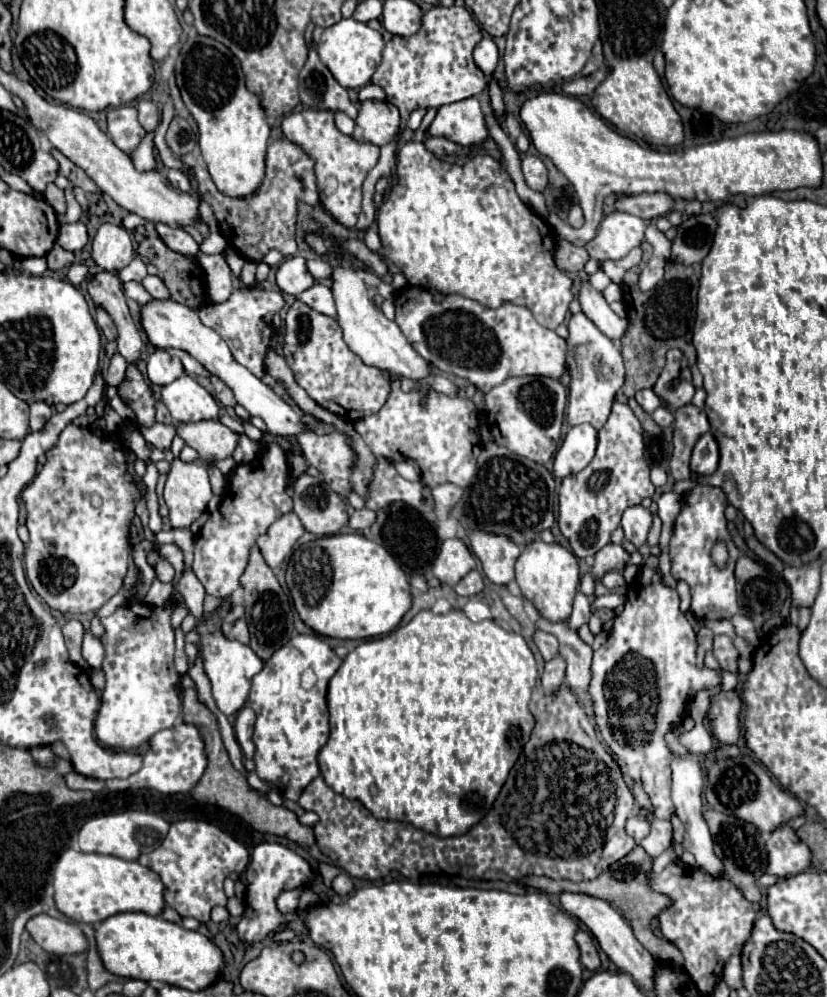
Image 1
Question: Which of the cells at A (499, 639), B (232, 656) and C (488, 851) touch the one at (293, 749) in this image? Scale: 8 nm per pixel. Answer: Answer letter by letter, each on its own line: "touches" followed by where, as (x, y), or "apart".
A: touches (327, 708)
B: touches (251, 682)
C: touches (307, 786)

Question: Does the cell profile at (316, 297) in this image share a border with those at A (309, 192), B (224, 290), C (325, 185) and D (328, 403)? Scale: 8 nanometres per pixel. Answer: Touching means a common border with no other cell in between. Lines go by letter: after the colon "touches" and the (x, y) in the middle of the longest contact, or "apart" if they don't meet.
A: apart
B: apart
C: apart
D: touches (314, 309)

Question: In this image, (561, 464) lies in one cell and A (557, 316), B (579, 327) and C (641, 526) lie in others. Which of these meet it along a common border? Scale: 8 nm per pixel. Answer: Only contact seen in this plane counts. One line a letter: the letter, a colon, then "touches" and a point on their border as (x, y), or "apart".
A: apart
B: touches (582, 423)
C: apart

